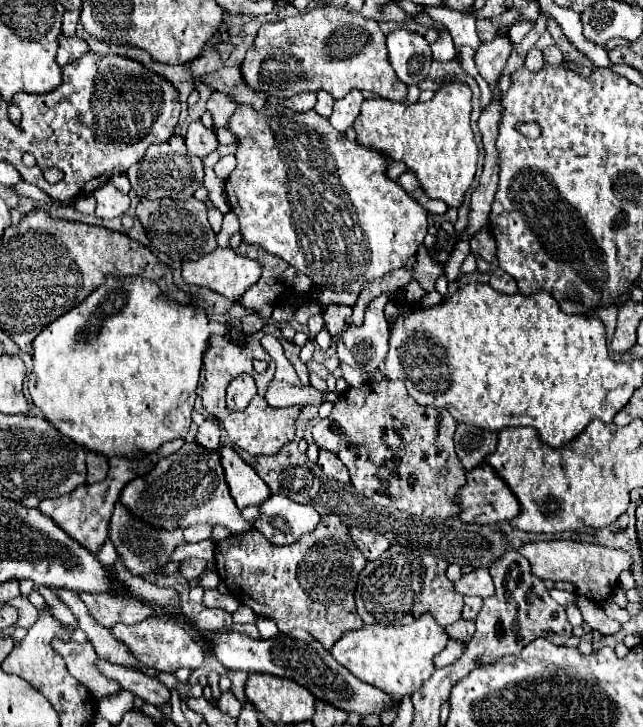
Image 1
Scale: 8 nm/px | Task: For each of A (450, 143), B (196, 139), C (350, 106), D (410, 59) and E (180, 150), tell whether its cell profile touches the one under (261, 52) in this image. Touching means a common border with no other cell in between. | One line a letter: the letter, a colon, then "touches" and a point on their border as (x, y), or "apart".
A: touches (391, 100)
B: apart
C: touches (349, 92)
D: touches (391, 65)
E: apart

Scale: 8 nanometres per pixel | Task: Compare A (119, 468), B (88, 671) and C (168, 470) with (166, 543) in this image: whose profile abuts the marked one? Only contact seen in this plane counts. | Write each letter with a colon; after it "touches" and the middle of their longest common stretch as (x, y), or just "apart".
A: touches (111, 519)
B: apart
C: touches (159, 527)

